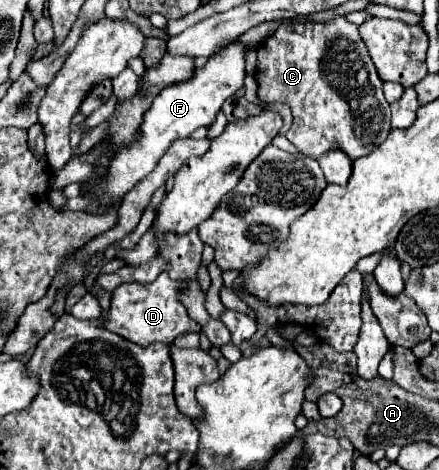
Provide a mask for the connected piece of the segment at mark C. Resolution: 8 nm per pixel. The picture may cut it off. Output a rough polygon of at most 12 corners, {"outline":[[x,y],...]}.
{"outline":[[282,22],[258,50],[262,102],[314,160],[392,130],[358,26]]}

